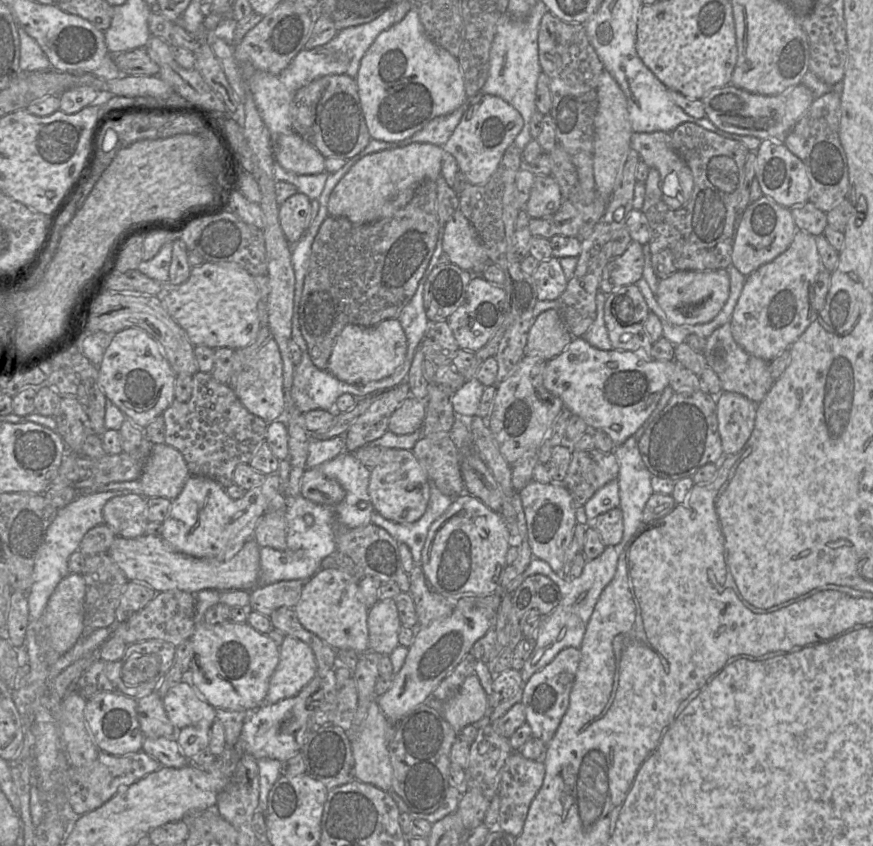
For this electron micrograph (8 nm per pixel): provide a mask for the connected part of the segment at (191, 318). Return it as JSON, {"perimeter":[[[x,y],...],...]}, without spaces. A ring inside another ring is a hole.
{"perimeter":[[[204,262],[192,267],[189,278],[178,287],[171,287],[164,292],[162,304],[168,314],[185,331],[194,346],[206,346],[212,349],[240,349],[253,342],[260,328],[259,291],[254,278],[236,264]]]}

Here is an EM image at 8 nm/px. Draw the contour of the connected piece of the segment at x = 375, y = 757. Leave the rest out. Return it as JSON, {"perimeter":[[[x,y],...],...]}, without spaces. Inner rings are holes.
{"perimeter":[[[373,701],[360,727],[355,730],[352,727],[346,734],[351,740],[355,780],[388,792],[392,790],[393,769],[385,738],[386,719]]]}

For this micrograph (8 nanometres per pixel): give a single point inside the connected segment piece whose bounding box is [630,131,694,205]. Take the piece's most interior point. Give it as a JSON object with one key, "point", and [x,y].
{"point":[655,149]}

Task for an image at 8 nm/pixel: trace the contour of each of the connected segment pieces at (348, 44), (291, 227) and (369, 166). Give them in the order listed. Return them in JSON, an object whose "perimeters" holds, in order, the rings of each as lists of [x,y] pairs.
{"perimeters":[[[[392,7],[369,23],[345,28],[337,32],[332,40],[322,46],[313,49],[304,48],[279,74],[270,74],[258,70],[249,61],[241,63],[236,61],[262,120],[270,133],[273,156],[276,139],[281,135],[293,132],[290,121],[290,105],[295,93],[305,85],[326,75],[347,75],[355,79],[361,59],[377,36],[396,24],[394,17],[395,7]]],[[[297,192],[280,204],[280,226],[291,244],[304,235],[311,221],[311,200],[305,194]]],[[[411,143],[362,157],[332,190],[327,206],[329,215],[345,217],[354,224],[371,223],[392,216],[411,200],[419,184],[439,179],[443,154],[440,146]]]]}

